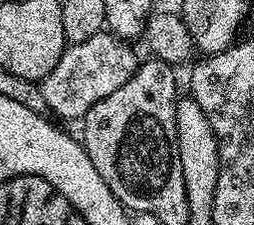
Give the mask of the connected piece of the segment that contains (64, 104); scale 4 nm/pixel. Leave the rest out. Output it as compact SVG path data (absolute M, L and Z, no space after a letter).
M104 30L93 34L80 44L68 44L63 50L63 57L53 66L53 70L41 81L43 97L48 109L56 117L64 116L67 120L78 121L101 98L109 98L113 90L121 90L135 73L137 59L130 43L124 42Z

